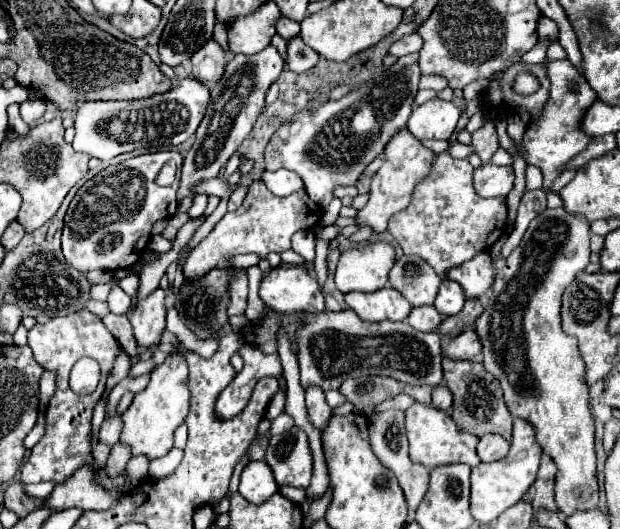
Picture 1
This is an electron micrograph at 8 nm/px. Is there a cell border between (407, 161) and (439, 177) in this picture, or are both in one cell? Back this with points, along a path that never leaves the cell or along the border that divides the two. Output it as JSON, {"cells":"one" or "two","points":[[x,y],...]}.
{"cells":"two","points":[[387,234],[390,218],[409,208],[414,190],[417,188],[417,185],[422,183],[422,180],[425,180],[430,175],[437,154]]}

